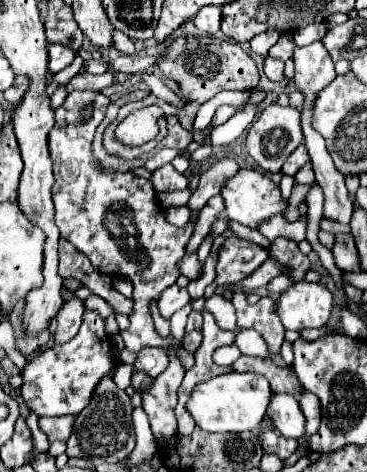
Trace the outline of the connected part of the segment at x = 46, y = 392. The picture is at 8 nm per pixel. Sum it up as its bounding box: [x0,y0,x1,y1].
[22,312,114,416]

